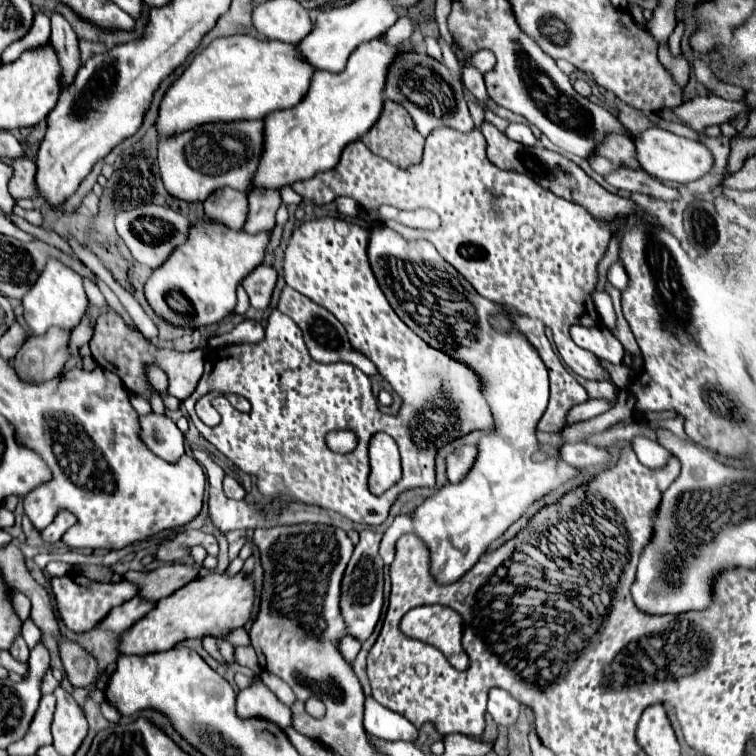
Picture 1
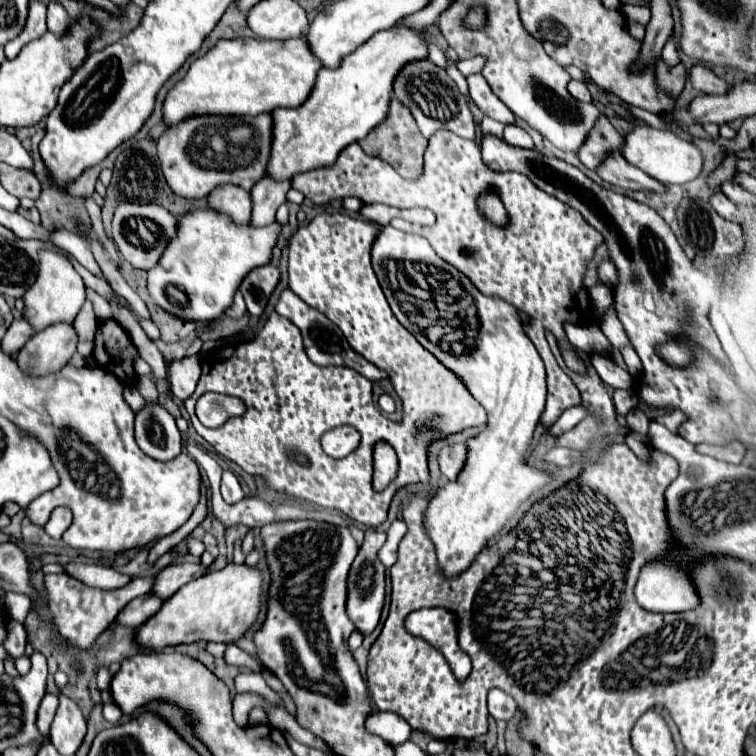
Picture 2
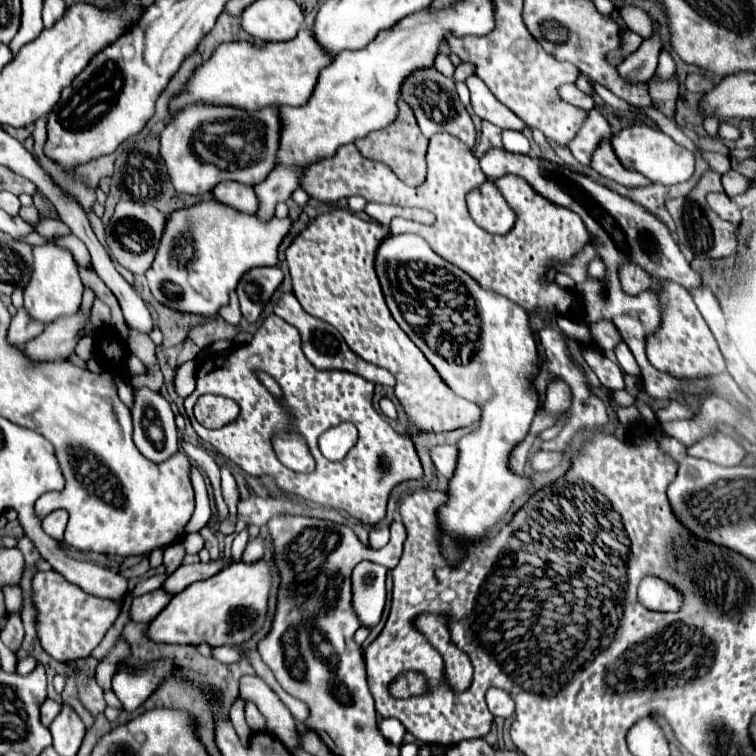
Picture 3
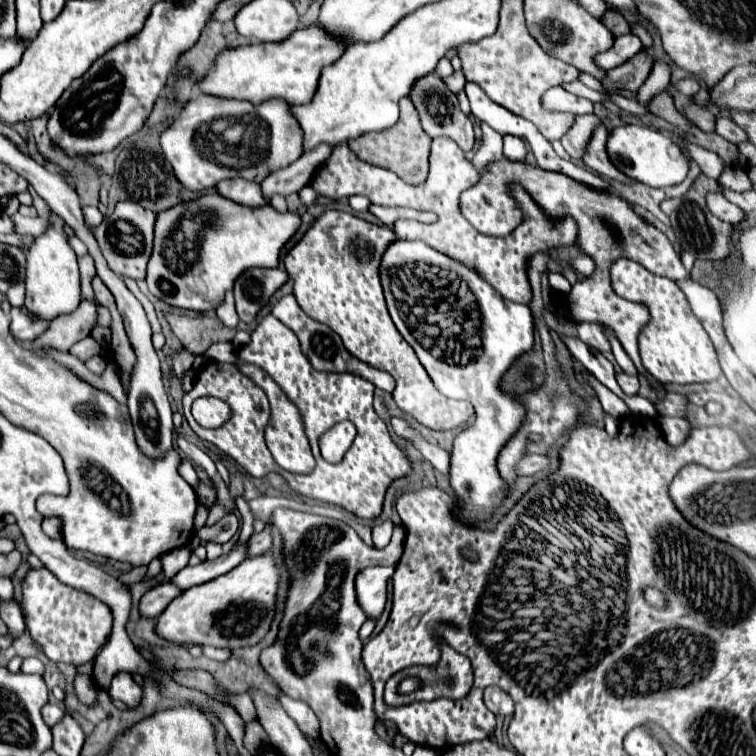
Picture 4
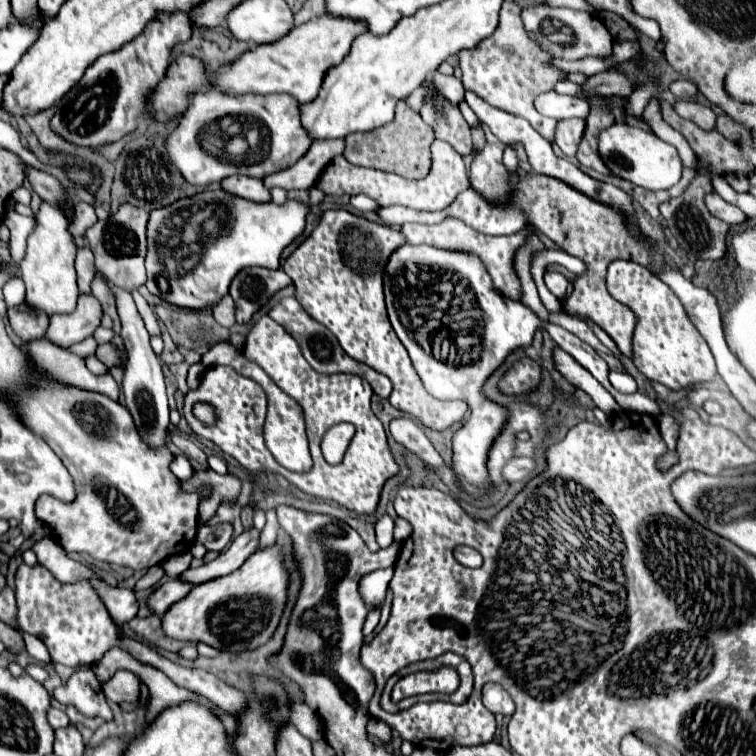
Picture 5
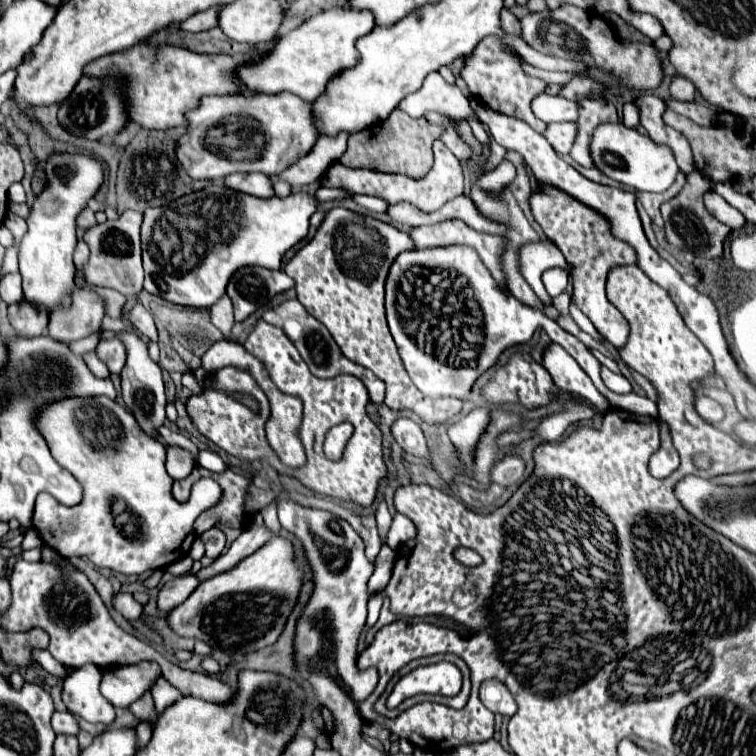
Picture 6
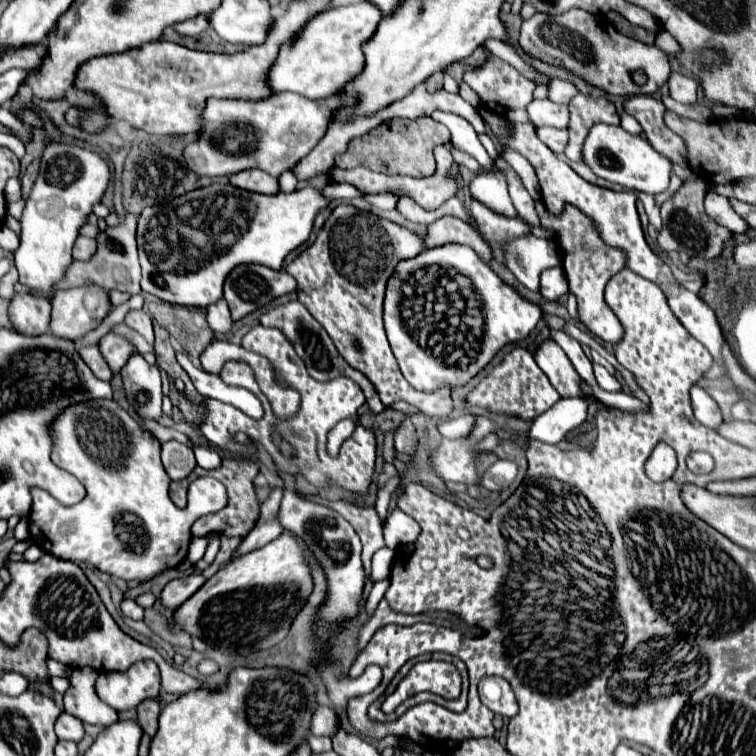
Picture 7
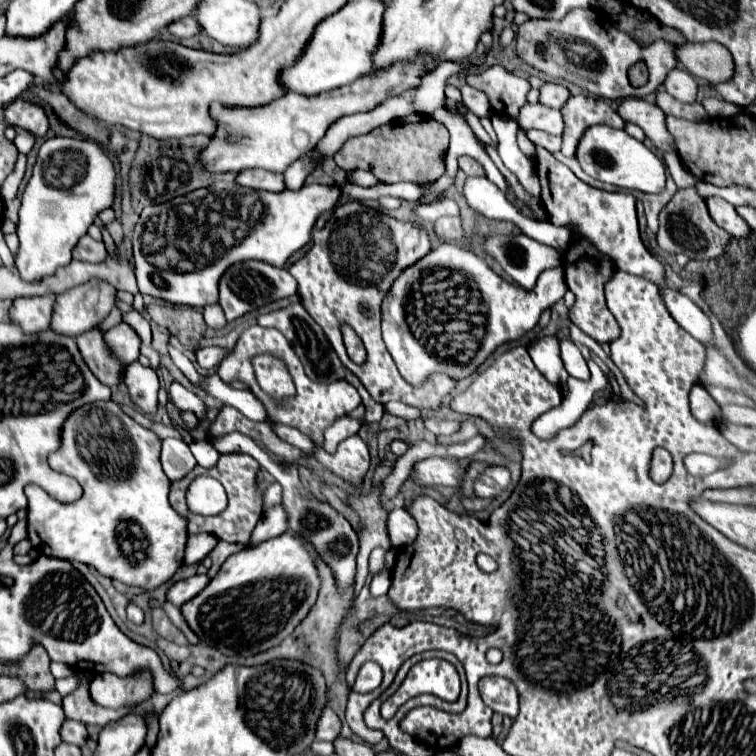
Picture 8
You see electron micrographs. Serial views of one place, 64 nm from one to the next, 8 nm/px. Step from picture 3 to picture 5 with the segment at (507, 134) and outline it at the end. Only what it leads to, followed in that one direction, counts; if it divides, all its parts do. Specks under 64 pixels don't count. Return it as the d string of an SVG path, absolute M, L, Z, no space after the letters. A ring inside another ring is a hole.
M508 144L504 150L504 166L508 168L508 172L514 172L518 168L518 154L512 144Z

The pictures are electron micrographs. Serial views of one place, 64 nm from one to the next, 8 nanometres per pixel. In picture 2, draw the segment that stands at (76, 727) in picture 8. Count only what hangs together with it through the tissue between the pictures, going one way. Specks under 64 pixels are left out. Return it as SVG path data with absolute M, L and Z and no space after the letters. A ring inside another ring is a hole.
M46 694L42 698L42 704L38 708L38 718L36 718L36 726L42 734L42 738L50 738L50 724L52 724L52 718L54 718L54 712L58 708L58 698L54 694Z

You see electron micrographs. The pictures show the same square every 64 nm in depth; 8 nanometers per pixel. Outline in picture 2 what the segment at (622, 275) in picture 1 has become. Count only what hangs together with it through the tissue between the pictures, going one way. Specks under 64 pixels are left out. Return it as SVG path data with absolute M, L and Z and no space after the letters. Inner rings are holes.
M605 261L599 265L598 276L602 283L606 283L608 285L611 283L613 285L611 287L614 287L617 283L617 270L610 261Z

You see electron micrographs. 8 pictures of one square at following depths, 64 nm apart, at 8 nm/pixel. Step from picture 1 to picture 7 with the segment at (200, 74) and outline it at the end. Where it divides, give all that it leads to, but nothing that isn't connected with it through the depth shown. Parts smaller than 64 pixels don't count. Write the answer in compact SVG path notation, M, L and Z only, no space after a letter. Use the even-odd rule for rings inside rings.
M370 2L328 8L312 16L304 30L300 30L290 42L282 44L276 62L268 70L268 86L272 86L274 92L288 90L310 100L320 100L340 92L342 86L364 68L360 44L374 34L380 18L380 10Z

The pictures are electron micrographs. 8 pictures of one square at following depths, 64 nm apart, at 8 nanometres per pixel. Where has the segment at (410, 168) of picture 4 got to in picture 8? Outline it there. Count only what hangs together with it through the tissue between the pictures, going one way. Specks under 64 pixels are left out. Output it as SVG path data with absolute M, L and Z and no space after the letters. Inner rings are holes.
M428 114L408 116L404 120L388 122L364 136L350 138L340 152L334 154L334 162L344 170L370 170L380 182L432 182L444 174L444 160L440 154L448 148L448 130Z

